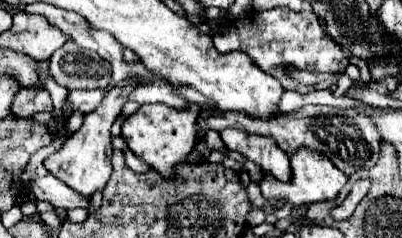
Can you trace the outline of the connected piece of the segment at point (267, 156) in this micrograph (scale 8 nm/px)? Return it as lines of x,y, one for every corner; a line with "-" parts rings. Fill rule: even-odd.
222,130
220,132
222,142
230,150
242,152
248,160
256,162
262,170
272,172
278,180
290,180
290,158
272,142
268,136
258,136
258,134
248,134
246,130

